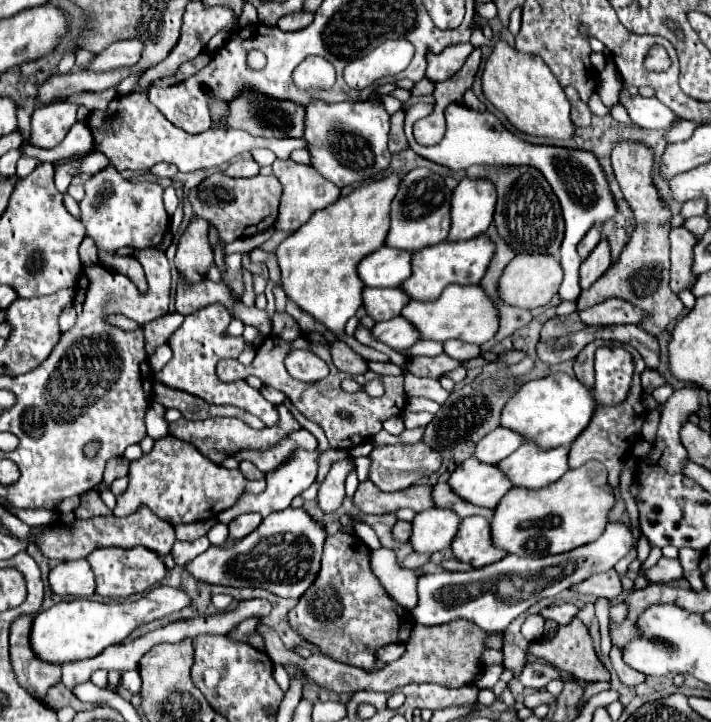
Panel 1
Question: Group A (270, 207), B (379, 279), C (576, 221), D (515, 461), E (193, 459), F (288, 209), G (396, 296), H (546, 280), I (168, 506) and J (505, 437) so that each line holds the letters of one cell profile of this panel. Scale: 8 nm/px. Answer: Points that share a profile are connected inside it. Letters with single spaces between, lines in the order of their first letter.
A
B
C
D
E I
F
G
H
J

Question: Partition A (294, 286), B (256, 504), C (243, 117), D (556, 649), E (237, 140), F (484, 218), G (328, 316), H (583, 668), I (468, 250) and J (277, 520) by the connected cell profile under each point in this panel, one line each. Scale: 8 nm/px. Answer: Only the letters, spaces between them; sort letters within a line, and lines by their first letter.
A G
B
C
D H
E
F
I
J

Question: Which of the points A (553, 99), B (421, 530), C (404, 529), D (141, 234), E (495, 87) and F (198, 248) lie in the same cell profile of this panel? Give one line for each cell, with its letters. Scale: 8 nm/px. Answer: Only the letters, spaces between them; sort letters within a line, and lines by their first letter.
A E
B
C
D
F

